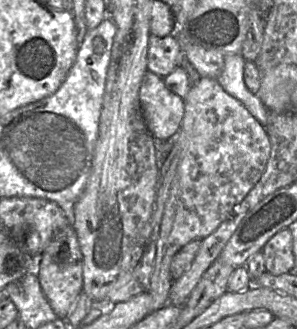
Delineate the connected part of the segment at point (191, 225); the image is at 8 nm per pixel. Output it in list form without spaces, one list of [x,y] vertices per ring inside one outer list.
[[[202,78],[191,88],[184,99],[184,117],[180,130],[171,140],[176,144],[179,164],[165,203],[154,268],[150,276],[148,291],[153,297],[153,310],[158,310],[168,303],[173,282],[170,264],[175,254],[190,241],[209,236],[230,216],[234,206],[241,203],[259,181],[271,152],[271,143],[264,126],[213,78]]]

